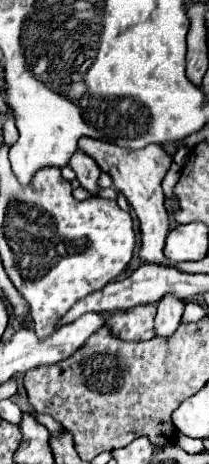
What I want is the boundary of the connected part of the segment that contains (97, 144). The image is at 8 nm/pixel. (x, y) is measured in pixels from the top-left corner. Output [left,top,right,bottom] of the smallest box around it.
[79,137,173,263]

